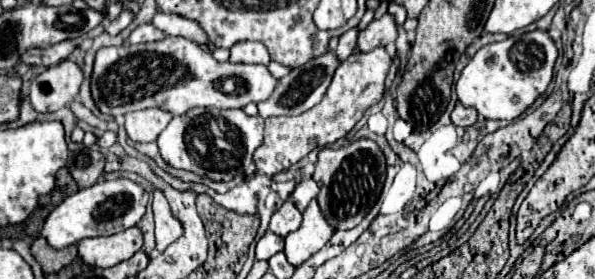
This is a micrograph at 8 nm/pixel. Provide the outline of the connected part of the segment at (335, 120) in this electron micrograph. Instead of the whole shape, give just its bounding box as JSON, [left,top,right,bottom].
[253,47,391,177]

